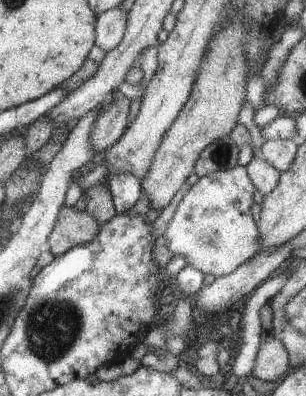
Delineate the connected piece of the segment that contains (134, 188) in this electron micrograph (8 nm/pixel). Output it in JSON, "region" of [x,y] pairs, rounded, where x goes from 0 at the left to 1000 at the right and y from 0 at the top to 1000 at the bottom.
{"region":[[[425,434],[353,447],[353,470],[386,540],[431,528],[464,482],[461,457]]]}

